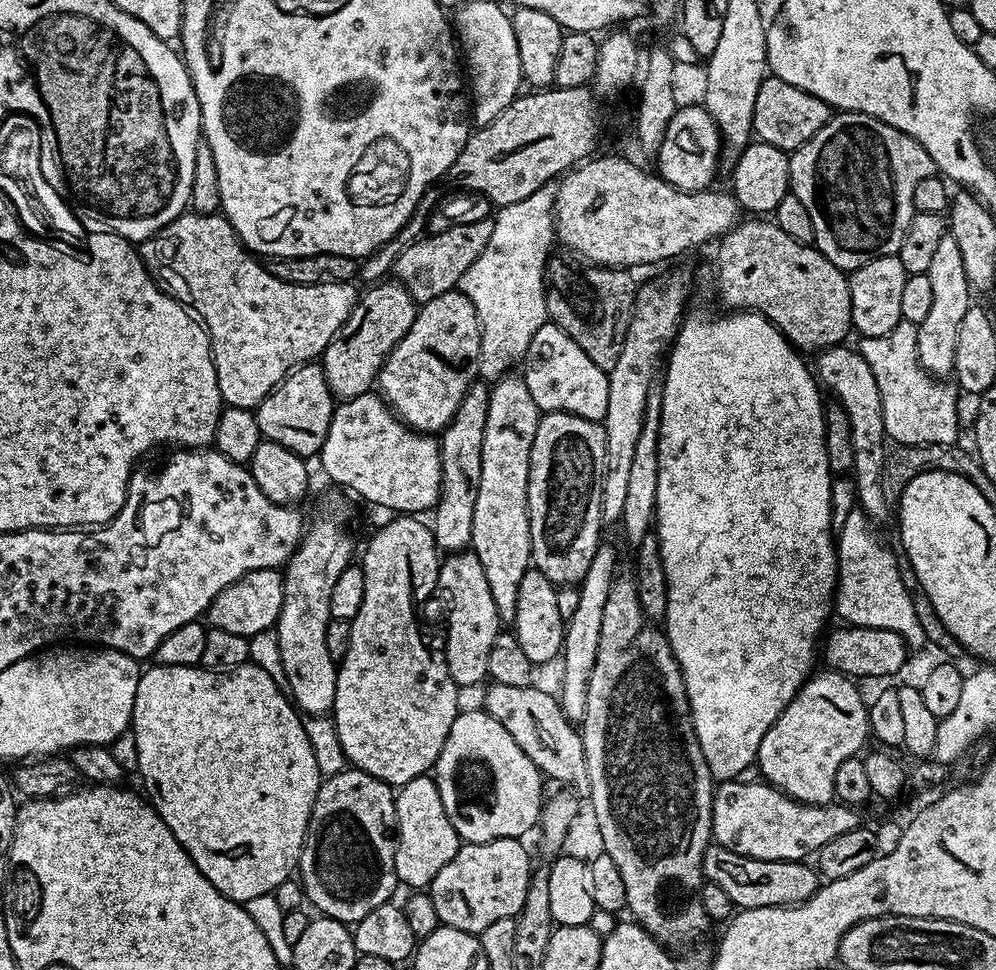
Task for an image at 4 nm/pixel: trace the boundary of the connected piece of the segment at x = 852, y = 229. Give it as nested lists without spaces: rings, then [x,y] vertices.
[[[837,111],[832,119],[801,148],[791,153],[790,192],[802,201],[814,222],[814,246],[834,266],[861,268],[879,256],[895,256],[913,218],[914,186],[936,172],[936,164],[924,147],[902,130],[861,112]]]

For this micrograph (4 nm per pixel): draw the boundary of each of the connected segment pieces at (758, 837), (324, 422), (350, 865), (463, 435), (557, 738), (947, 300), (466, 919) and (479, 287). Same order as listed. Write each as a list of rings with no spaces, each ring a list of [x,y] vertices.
[[[725,780],[712,793],[712,840],[746,858],[804,862],[838,834],[861,827],[856,812],[855,807],[839,802],[800,804],[767,782],[747,785]]]
[[[309,362],[293,368],[254,411],[263,439],[278,442],[278,446],[286,446],[286,450],[299,456],[315,457],[322,450],[322,442],[326,442],[326,430],[330,430],[334,411],[334,397],[323,367]]]
[[[348,766],[344,771],[321,779],[314,798],[304,849],[300,852],[298,879],[304,886],[307,903],[313,904],[321,916],[329,916],[355,926],[370,910],[389,903],[398,889],[396,879],[396,798],[393,785],[382,782],[362,770]]]
[[[471,384],[450,422],[439,433],[440,497],[430,527],[441,553],[463,552],[471,545],[474,526],[474,502],[478,502],[478,482],[482,482],[482,438],[486,434],[489,385]]]
[[[489,683],[483,689],[483,711],[490,713],[495,720],[506,726],[506,734],[518,742],[522,754],[534,762],[534,766],[545,777],[557,780],[560,786],[571,790],[577,797],[587,797],[590,790],[590,774],[586,770],[584,738],[577,727],[566,718],[559,699],[539,686],[502,686]]]
[[[950,234],[944,235],[938,242],[934,259],[931,260],[926,274],[930,278],[934,298],[926,318],[916,329],[918,362],[929,375],[944,378],[952,372],[954,366],[954,346],[958,346],[958,326],[962,323],[966,310],[973,303],[973,293],[968,286],[966,268],[962,266],[962,252],[958,250],[958,242],[954,242]]]
[[[502,838],[481,844],[461,843],[458,854],[438,870],[432,879],[430,895],[434,902],[434,910],[438,910],[438,918],[445,928],[457,928],[463,932],[478,934],[498,922],[498,918],[515,918],[520,915],[526,902],[526,890],[532,880],[534,864],[528,861],[528,852],[521,841],[516,838]]]
[[[550,183],[534,190],[530,198],[522,202],[503,205],[494,216],[494,230],[486,250],[478,254],[476,261],[462,274],[458,288],[474,302],[474,310],[480,319],[480,371],[485,381],[495,382],[509,371],[511,364],[519,365],[530,346],[530,338],[548,320],[544,297],[544,270],[554,244],[554,209],[556,207],[556,184]]]

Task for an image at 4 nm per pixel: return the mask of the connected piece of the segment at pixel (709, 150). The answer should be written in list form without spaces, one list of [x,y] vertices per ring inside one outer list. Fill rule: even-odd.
[[[699,103],[688,104],[677,107],[676,113],[670,118],[666,130],[662,134],[662,142],[658,146],[654,157],[655,171],[663,178],[667,184],[674,186],[683,192],[702,192],[713,187],[712,178],[720,168],[720,149],[722,141],[720,131],[716,128],[714,118]]]

